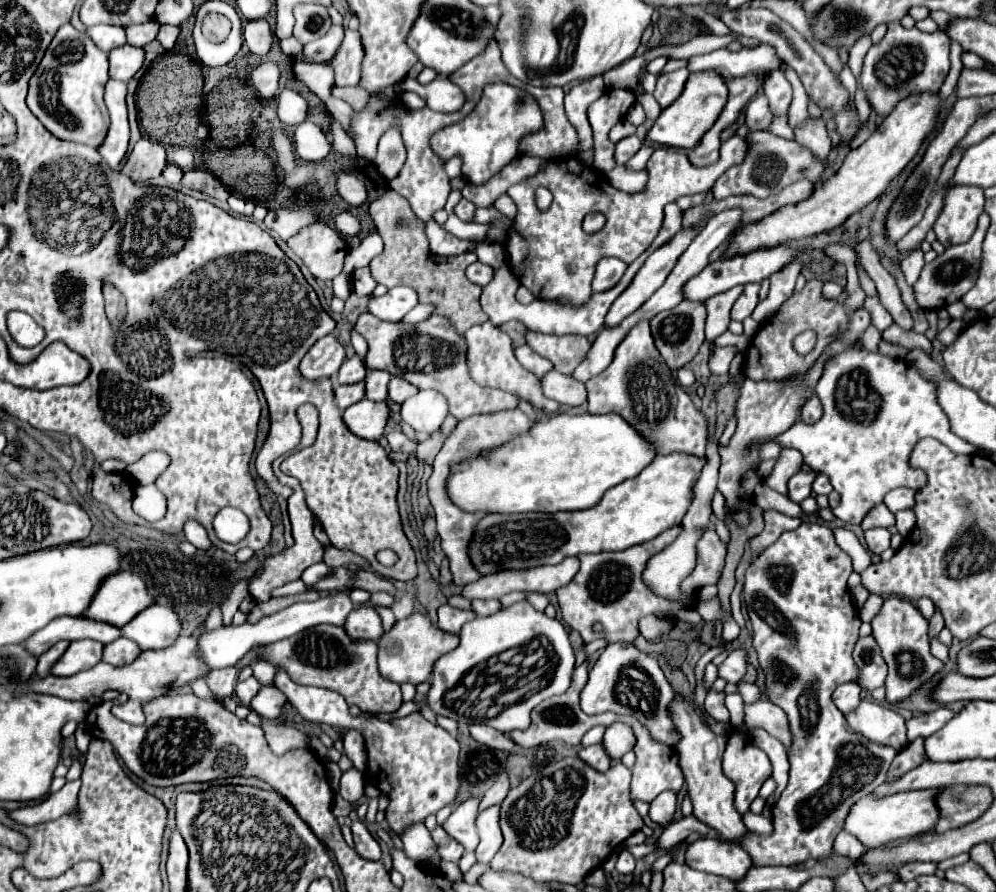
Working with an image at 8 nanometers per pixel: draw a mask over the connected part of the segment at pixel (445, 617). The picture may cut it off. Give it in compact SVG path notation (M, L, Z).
M447 603L441 605L437 613L439 613L439 627L445 629L447 633L459 633L461 627L475 617L473 611L457 609L457 607L451 607L451 605L447 605Z

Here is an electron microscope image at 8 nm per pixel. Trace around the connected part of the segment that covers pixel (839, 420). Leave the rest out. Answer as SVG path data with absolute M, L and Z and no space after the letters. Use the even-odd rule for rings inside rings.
M865 349L843 351L838 363L837 355L827 361L815 395L821 399L825 415L813 425L797 421L773 441L799 449L807 465L829 475L833 489L841 495L841 503L833 509L833 515L845 523L859 525L861 515L867 515L875 503L881 503L883 497L897 487L925 485L923 469L909 465L909 453L921 437L935 437L953 453L977 453L975 445L951 433L949 419L941 405L937 405L937 385L925 381L907 361ZM856 369L861 369L867 377L842 377Z

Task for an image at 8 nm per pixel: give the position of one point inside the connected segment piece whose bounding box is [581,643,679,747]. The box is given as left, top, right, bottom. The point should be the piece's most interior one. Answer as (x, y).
(624, 680)

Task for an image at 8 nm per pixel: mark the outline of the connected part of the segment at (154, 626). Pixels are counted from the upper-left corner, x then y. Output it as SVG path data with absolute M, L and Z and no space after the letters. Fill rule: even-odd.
M151 605L123 627L123 635L141 649L165 649L181 633L177 611L167 605Z

